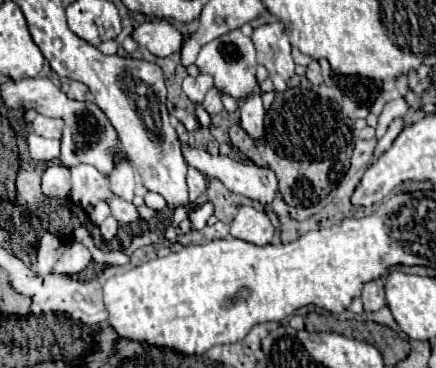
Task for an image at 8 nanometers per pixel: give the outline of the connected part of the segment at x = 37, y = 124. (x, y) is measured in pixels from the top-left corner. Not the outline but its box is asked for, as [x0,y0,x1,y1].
[32,115,62,137]

